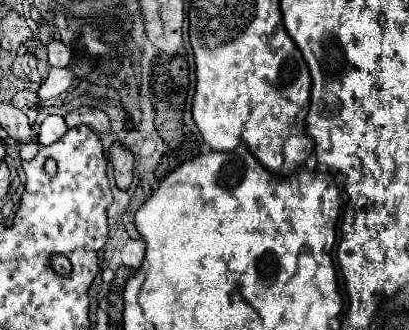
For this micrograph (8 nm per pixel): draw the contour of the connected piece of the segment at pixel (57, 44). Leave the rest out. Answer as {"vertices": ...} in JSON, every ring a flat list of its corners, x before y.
{"vertices":[[53,37,46,43,48,51,48,63,51,67,67,67,72,59,73,51,61,40]]}

